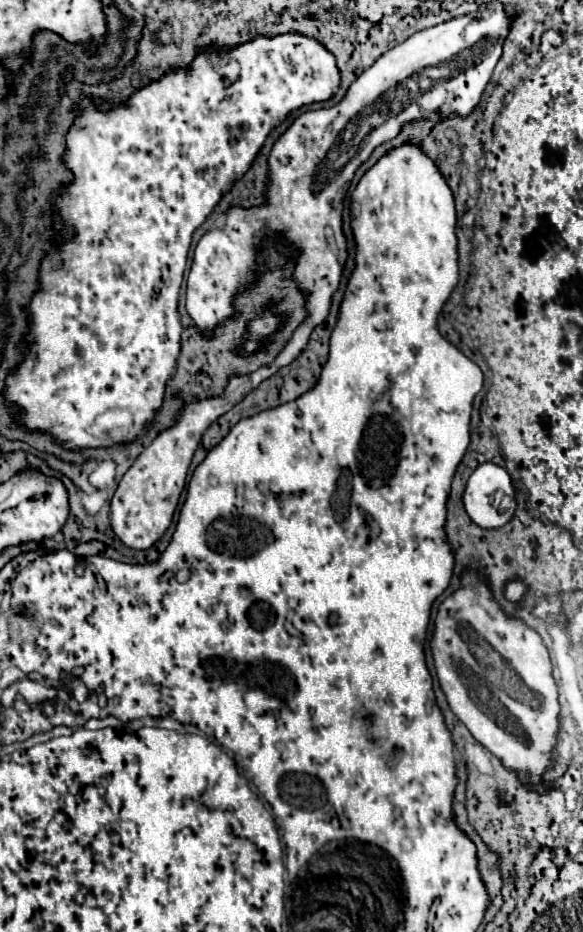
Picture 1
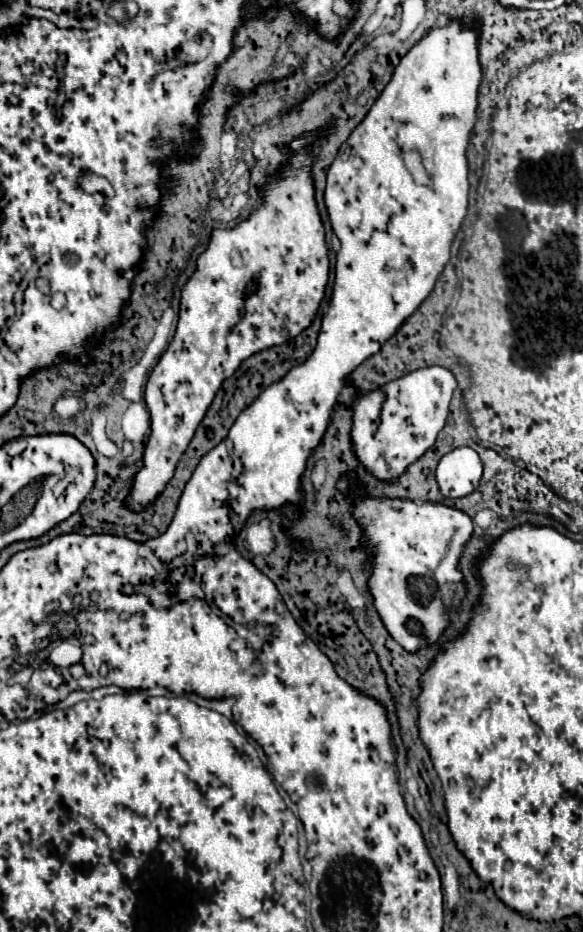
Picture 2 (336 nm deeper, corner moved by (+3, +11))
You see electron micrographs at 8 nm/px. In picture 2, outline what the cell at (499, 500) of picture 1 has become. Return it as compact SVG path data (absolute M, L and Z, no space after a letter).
M468 446L444 454L436 468L438 486L446 498L468 496L478 488L480 478L482 478L482 460Z

